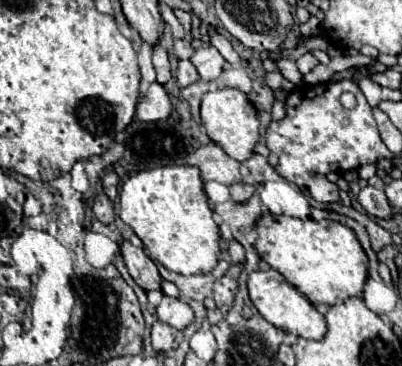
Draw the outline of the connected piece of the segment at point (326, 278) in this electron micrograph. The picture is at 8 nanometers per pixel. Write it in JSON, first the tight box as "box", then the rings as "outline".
{"box":[254,212,368,308],"outline":[[[264,212],[256,222],[256,232],[258,238],[254,248],[260,258],[294,284],[314,308],[318,304],[334,306],[338,298],[346,300],[362,294],[368,278],[368,256],[364,254],[356,234],[340,222],[300,220]]]}

